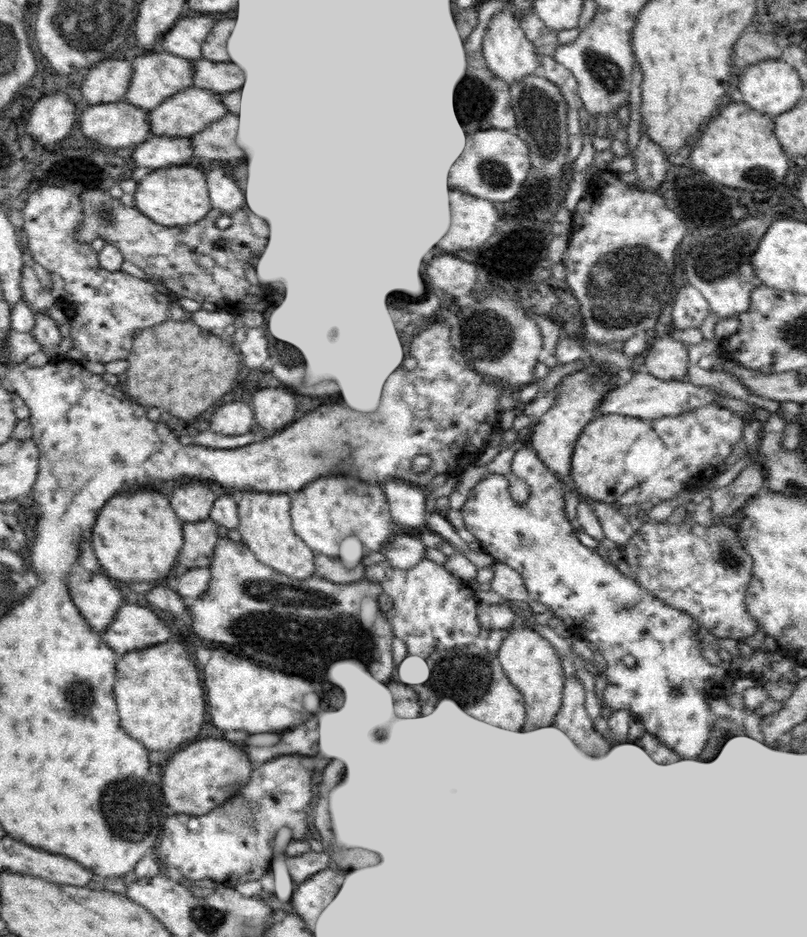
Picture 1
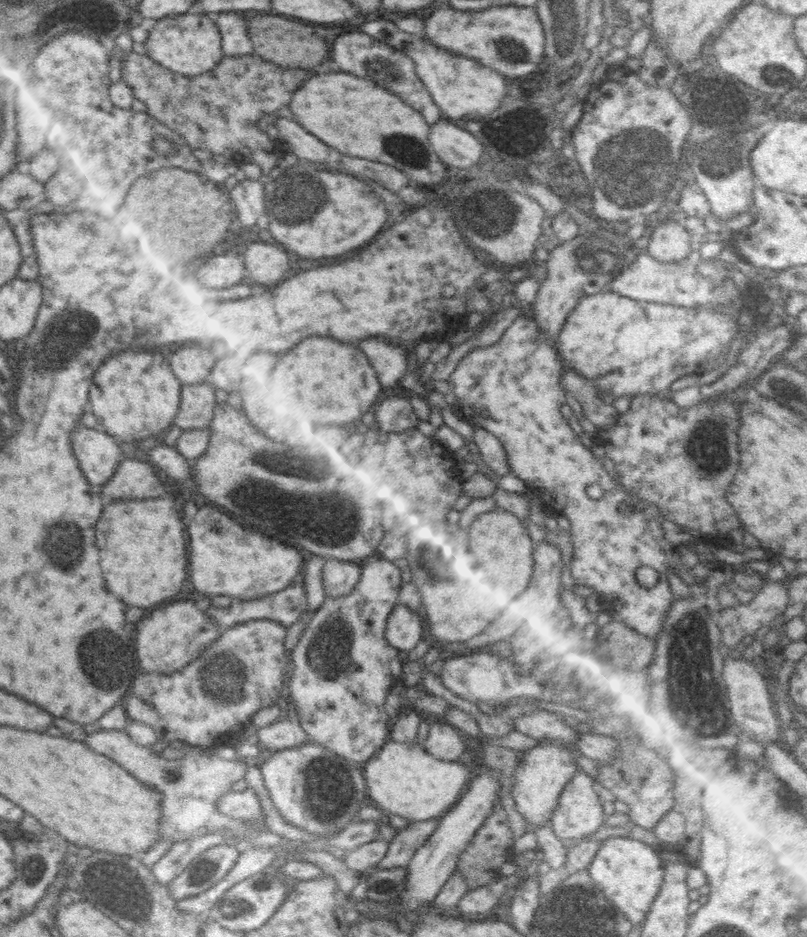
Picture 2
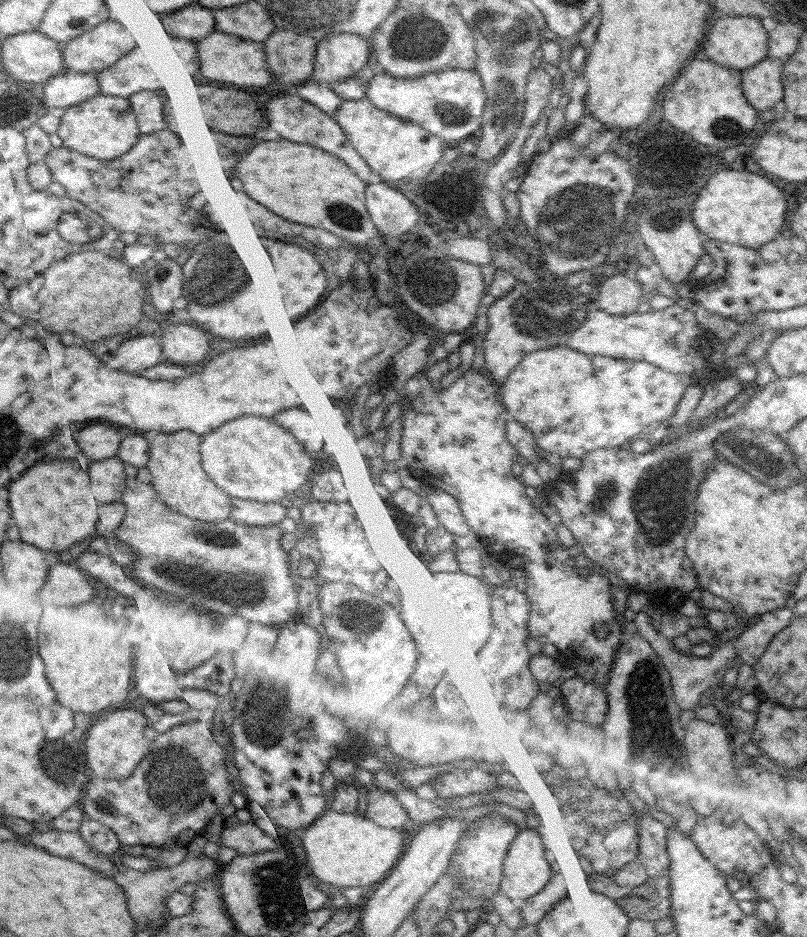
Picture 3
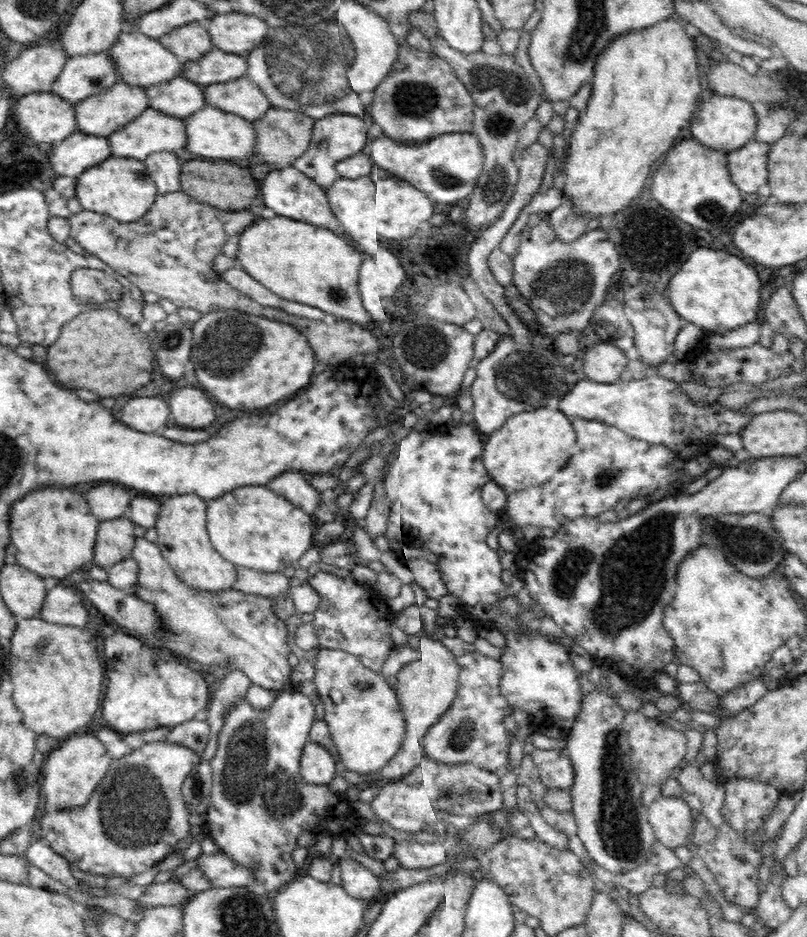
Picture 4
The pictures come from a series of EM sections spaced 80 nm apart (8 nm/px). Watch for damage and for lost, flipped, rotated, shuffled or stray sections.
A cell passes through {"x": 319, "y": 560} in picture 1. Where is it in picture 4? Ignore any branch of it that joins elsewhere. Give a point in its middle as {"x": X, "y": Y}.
{"x": 269, "y": 586}

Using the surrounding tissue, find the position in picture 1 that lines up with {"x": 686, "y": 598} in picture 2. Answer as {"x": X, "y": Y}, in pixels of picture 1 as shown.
{"x": 717, "y": 708}

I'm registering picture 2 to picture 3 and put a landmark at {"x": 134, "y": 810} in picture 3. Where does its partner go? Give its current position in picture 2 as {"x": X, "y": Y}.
{"x": 177, "y": 708}

